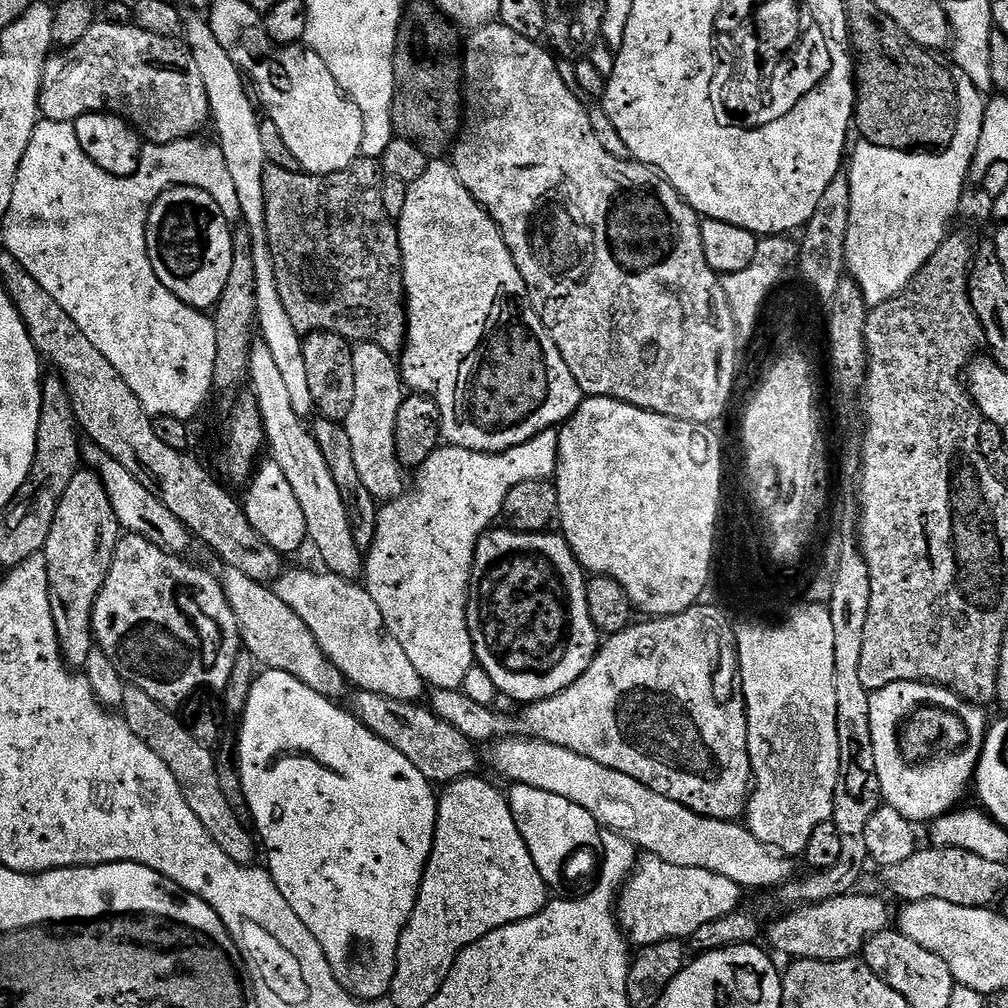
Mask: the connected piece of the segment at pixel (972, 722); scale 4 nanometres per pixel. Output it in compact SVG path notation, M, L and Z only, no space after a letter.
M921 680L911 684L891 684L883 692L875 693L870 702L870 739L874 742L876 756L882 757L878 782L883 803L898 810L902 818L916 826L953 811L967 792L969 795L976 774L984 736L990 727L990 720L984 717L984 712L983 707L969 704L950 688L943 688L941 684L924 684Z

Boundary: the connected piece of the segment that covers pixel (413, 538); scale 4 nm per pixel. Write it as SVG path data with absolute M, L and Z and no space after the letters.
M547 428L542 434L538 434L533 440L522 442L522 446L514 446L505 452L475 452L474 450L462 450L451 446L441 446L426 458L426 462L421 464L418 469L420 477L416 480L416 492L405 491L404 495L389 500L380 508L378 514L378 530L374 534L374 542L371 548L367 549L364 562L364 575L362 577L363 587L368 589L370 598L374 598L378 610L382 610L382 618L386 622L388 632L398 638L398 646L406 650L406 658L410 658L410 663L414 670L423 678L425 685L432 688L445 688L446 690L463 689L466 674L476 664L476 651L470 638L468 629L468 590L472 587L472 563L476 553L476 543L480 540L480 535L493 527L494 522L501 519L506 494L518 486L518 482L530 482L531 480L552 480L556 475L556 455L558 454L558 442L560 433L556 428Z

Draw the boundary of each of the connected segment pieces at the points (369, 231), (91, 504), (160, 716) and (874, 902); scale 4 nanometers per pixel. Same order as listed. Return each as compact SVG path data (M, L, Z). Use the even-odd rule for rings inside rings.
M363 158L355 160L346 170L338 170L325 176L310 176L301 170L291 172L282 170L282 166L269 164L264 169L262 190L266 192L266 234L270 254L274 262L274 274L278 278L278 294L282 296L282 306L286 306L286 314L290 314L290 322L302 334L328 331L349 342L356 344L373 344L382 346L382 350L393 354L399 353L406 343L406 301L404 298L404 271L402 270L402 250L400 249L400 234L393 217L386 214L386 206L382 206L382 169L375 160Z
M91 470L75 472L70 478L70 486L66 486L66 494L62 494L58 502L54 522L50 526L50 538L46 538L43 550L50 586L50 614L54 614L54 630L58 634L60 658L69 669L84 670L87 666L87 658L94 647L92 634L94 602L106 582L106 574L110 574L110 566L116 553L116 542L121 535L122 529L114 514L114 506L110 506L110 498L95 472Z
M128 686L124 689L124 703L122 705L124 721L134 730L166 766L170 766L170 774L178 778L178 790L182 790L182 798L186 798L186 806L194 810L194 815L202 826L206 826L206 834L222 846L222 854L239 864L251 865L258 852L258 844L253 833L246 826L238 822L234 811L230 810L225 795L222 794L221 784L218 783L218 770L216 769L216 757L213 749L206 745L200 745L192 736L187 727L183 728L175 720L169 709L162 707L150 694L146 694L141 688Z
M856 895L830 898L821 904L806 904L803 908L780 914L784 916L766 928L766 936L768 932L768 940L772 943L771 951L798 960L850 960L859 957L866 941L889 927L889 901L879 900L876 896Z

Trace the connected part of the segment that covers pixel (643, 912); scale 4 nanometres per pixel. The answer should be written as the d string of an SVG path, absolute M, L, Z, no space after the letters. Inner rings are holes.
M644 854L639 857L632 875L624 881L624 887L619 889L614 907L616 919L627 939L633 945L643 946L663 940L691 938L694 930L706 926L706 922L726 918L726 914L737 911L741 907L740 896L741 888L730 882L730 878L722 878L722 874L690 866L674 866Z

